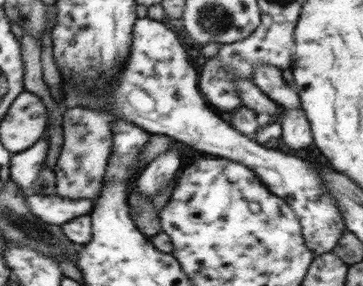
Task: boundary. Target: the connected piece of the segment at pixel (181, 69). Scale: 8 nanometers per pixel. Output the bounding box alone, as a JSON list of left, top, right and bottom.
[63,16,347,256]

